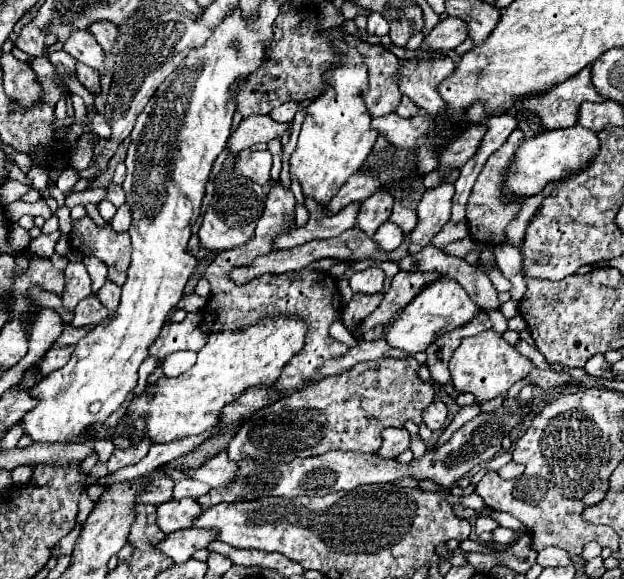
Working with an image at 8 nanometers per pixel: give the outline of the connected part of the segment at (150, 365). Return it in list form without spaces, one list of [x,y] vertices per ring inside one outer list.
[[[149,356],[147,357],[139,367],[138,371],[138,382],[137,386],[134,388],[134,393],[141,394],[145,389],[146,385],[148,384],[148,377],[149,375],[157,368],[157,361],[156,357]]]

